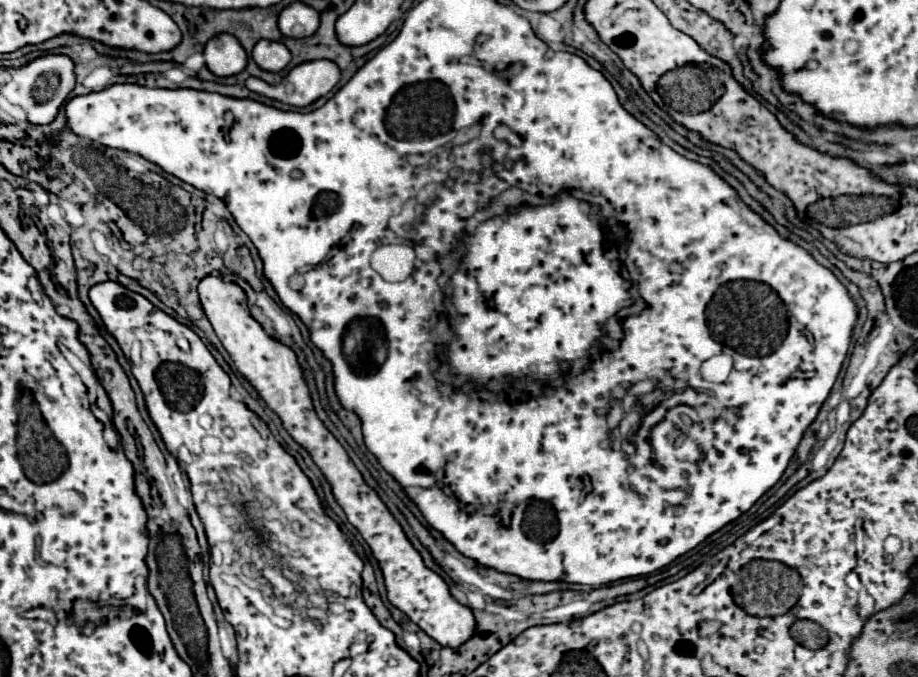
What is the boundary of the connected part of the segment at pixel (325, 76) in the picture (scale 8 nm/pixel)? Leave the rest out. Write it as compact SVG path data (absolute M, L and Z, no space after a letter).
M312 60L294 66L278 86L270 86L260 78L250 76L246 80L248 90L292 104L292 106L308 106L316 98L328 94L340 80L340 68L332 60Z

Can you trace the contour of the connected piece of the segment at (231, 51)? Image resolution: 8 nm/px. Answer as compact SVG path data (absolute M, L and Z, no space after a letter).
M222 32L206 42L204 58L206 66L216 76L232 76L246 68L242 44L238 44L238 38L230 36L228 32Z

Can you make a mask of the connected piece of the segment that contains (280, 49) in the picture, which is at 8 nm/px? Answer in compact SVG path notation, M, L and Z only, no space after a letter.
M258 40L254 50L252 50L252 58L254 62L268 72L280 72L288 62L290 62L290 50L280 44L280 42L272 42L272 40Z

